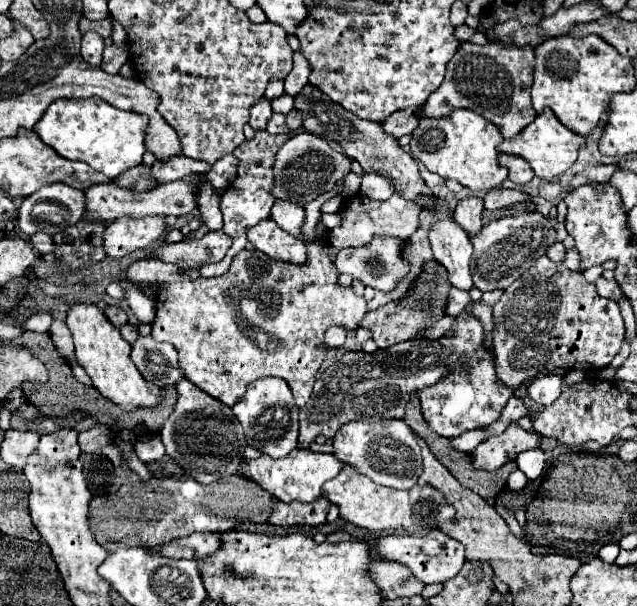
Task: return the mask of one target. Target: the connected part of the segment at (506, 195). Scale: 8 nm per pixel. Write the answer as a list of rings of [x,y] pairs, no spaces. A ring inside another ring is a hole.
[[[493,189],[489,191],[483,201],[485,201],[485,207],[487,209],[501,209],[501,207],[509,207],[513,203],[521,203],[521,201],[527,201],[529,197],[521,191],[515,191],[515,189]]]

